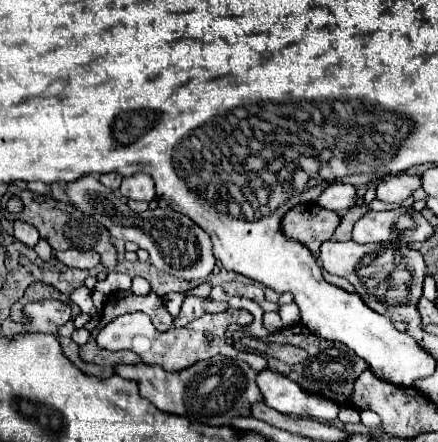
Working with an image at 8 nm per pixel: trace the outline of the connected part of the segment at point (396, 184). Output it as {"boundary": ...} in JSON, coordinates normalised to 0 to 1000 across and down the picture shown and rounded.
{"boundary":[[[893,396],[884,405],[874,405],[861,419],[861,450],[879,455],[879,459],[911,459],[929,446],[943,441],[943,432],[961,428],[961,400],[957,396]]]}

